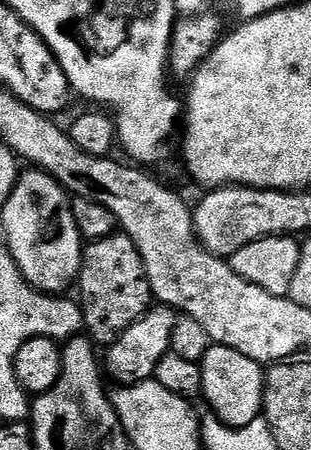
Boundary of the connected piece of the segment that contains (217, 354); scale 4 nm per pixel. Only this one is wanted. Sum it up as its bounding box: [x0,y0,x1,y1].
[200,344,267,428]

